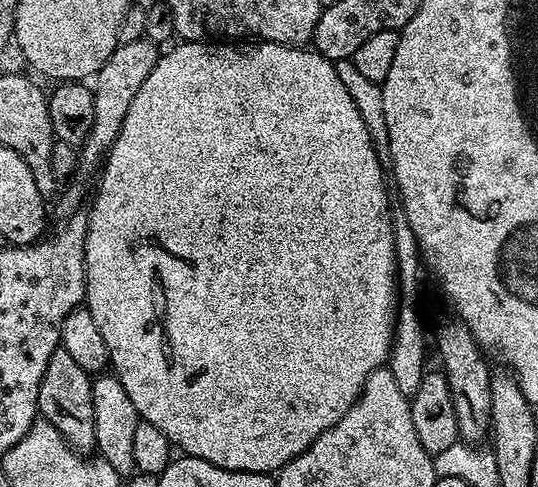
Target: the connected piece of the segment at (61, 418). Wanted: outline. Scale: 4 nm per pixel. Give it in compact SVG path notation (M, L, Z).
M59 349L52 353L50 364L45 371L38 398L39 414L56 426L73 449L86 453L95 444L95 413L93 413L92 377L72 359L70 353Z

